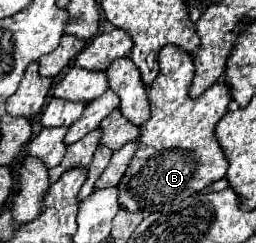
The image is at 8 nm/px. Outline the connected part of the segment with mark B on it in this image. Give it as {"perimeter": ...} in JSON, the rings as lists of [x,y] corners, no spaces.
{"perimeter":[[[174,45],[160,49],[158,65],[160,73],[148,87],[150,119],[140,125],[138,151],[134,153],[122,183],[118,183],[118,203],[130,213],[162,211],[162,207],[180,203],[226,175],[226,157],[218,147],[214,127],[232,101],[230,87],[226,83],[214,83],[198,99],[190,99],[188,89],[194,75],[194,63],[186,51]]]}

